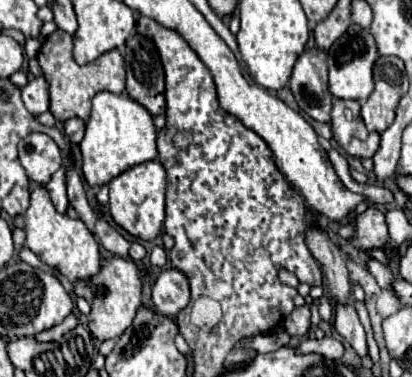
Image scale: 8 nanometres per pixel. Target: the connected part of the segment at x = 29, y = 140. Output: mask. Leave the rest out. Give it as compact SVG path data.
M33 132L19 144L19 160L29 180L47 184L51 176L61 168L61 150L47 134Z

